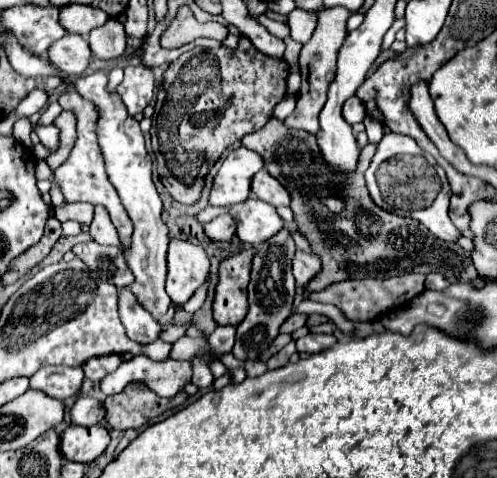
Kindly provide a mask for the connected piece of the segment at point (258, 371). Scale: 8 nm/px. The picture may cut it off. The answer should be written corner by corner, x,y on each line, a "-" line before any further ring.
259,359
247,361
243,367
245,367
245,371
247,371
249,377
257,377
257,375
263,375
263,373
267,371
267,363
265,363
265,361
260,361

